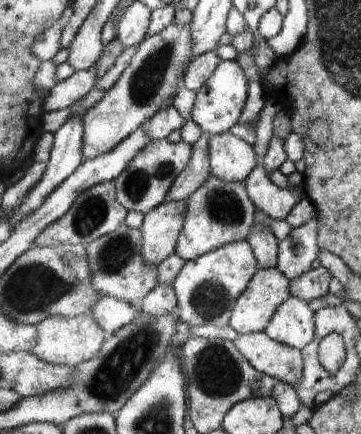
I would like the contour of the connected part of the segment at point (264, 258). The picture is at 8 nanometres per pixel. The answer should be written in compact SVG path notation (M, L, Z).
M255 222L247 241L253 247L260 267L276 268L278 266L280 242L274 235L270 224Z

